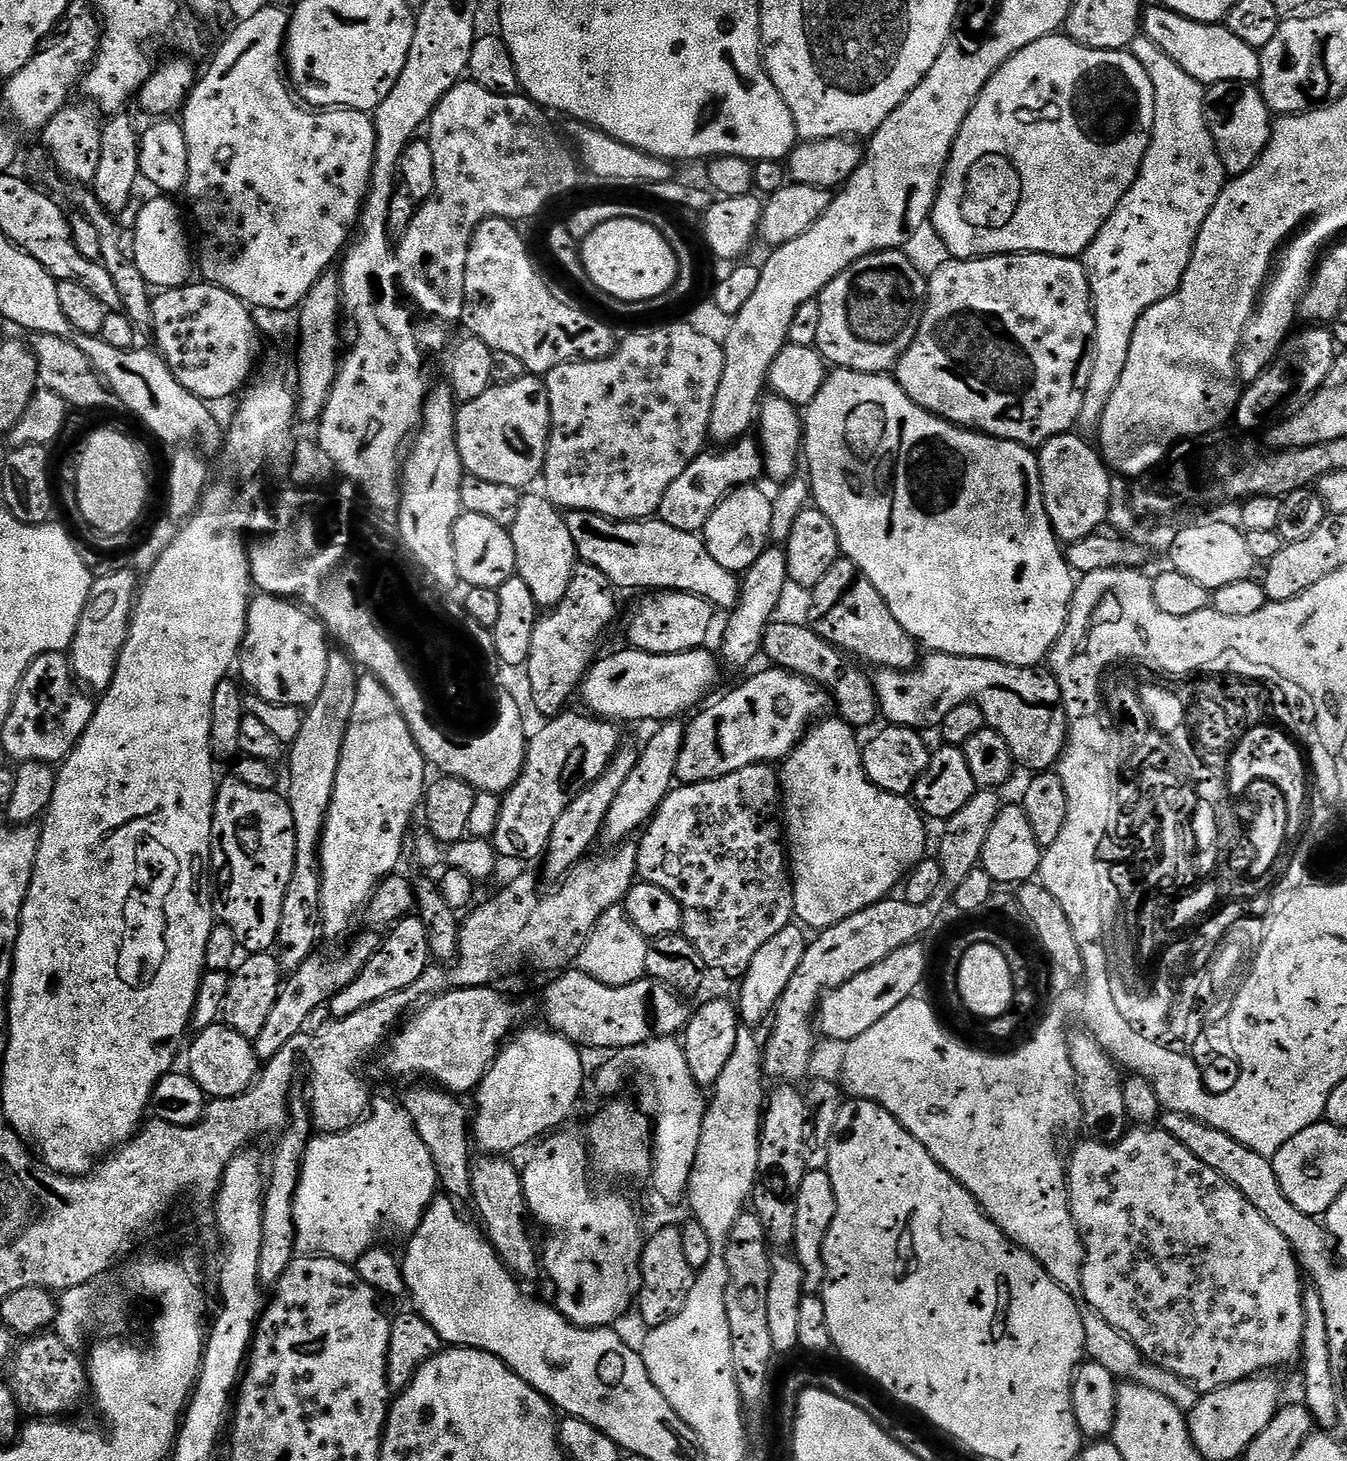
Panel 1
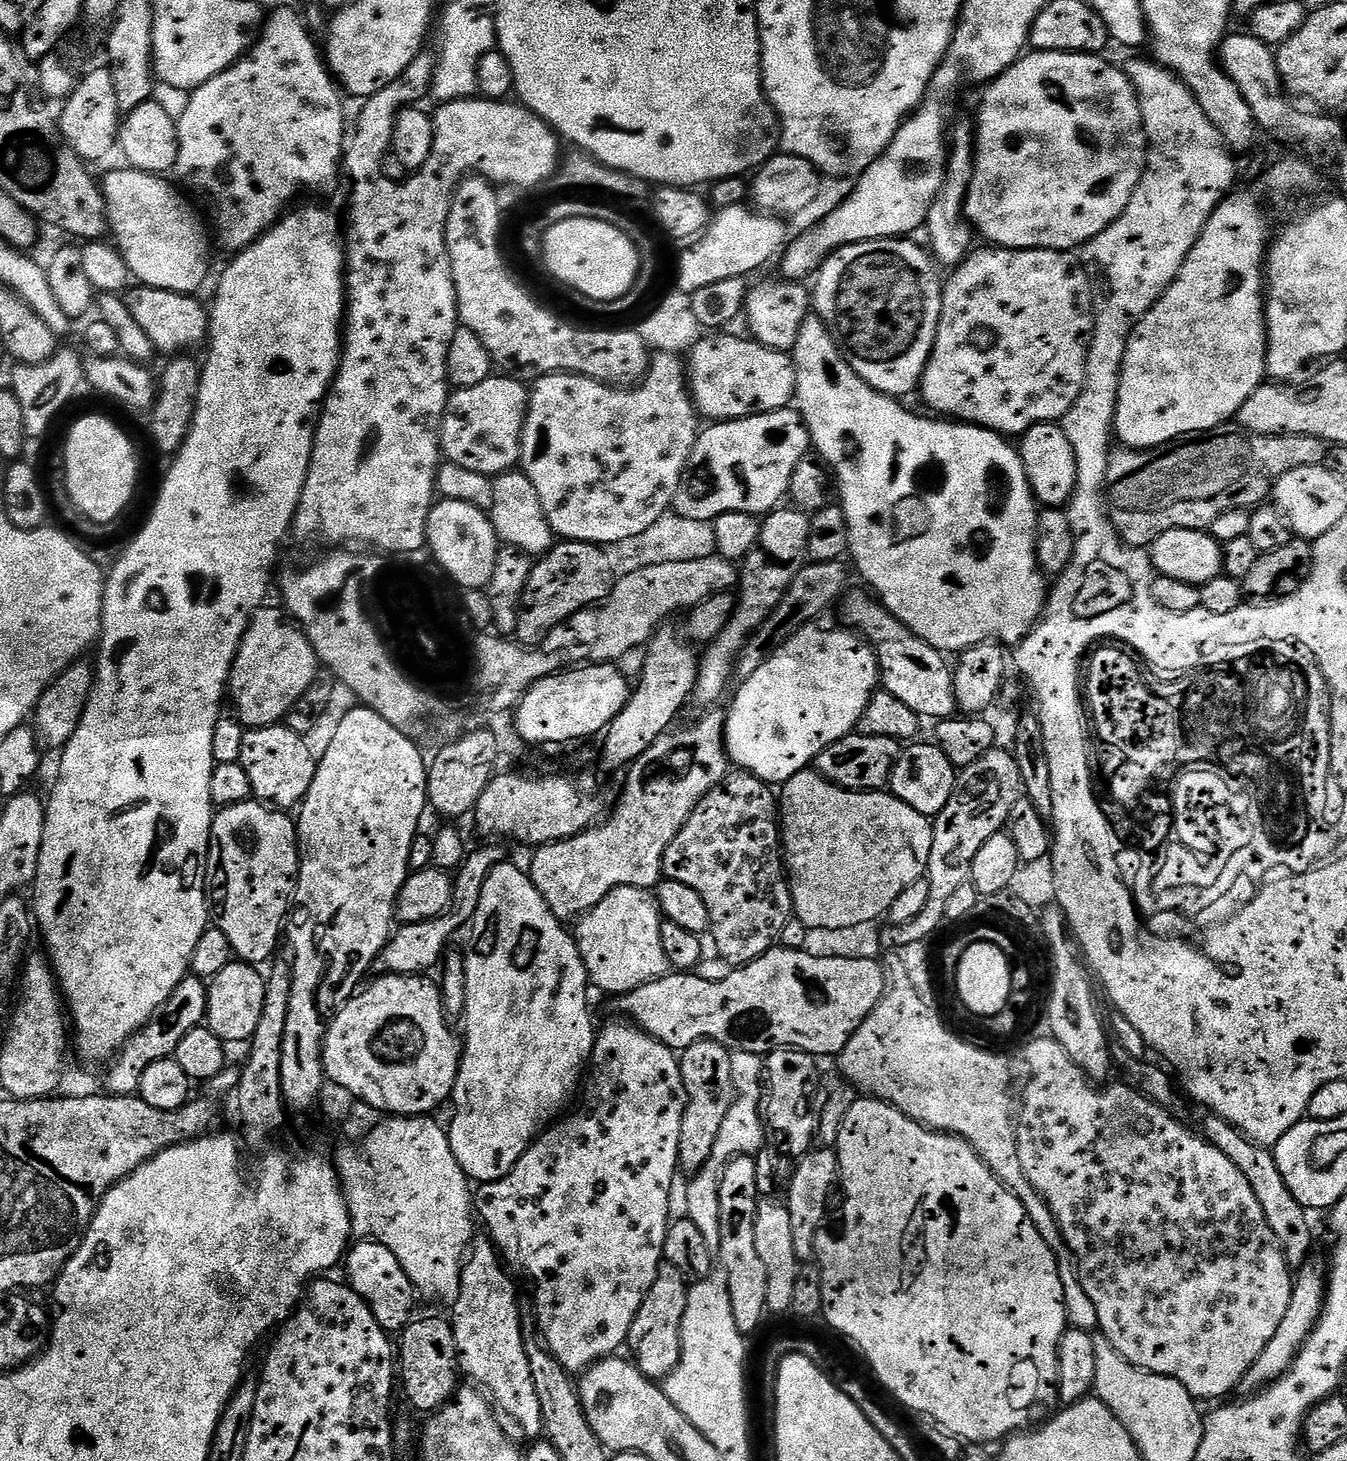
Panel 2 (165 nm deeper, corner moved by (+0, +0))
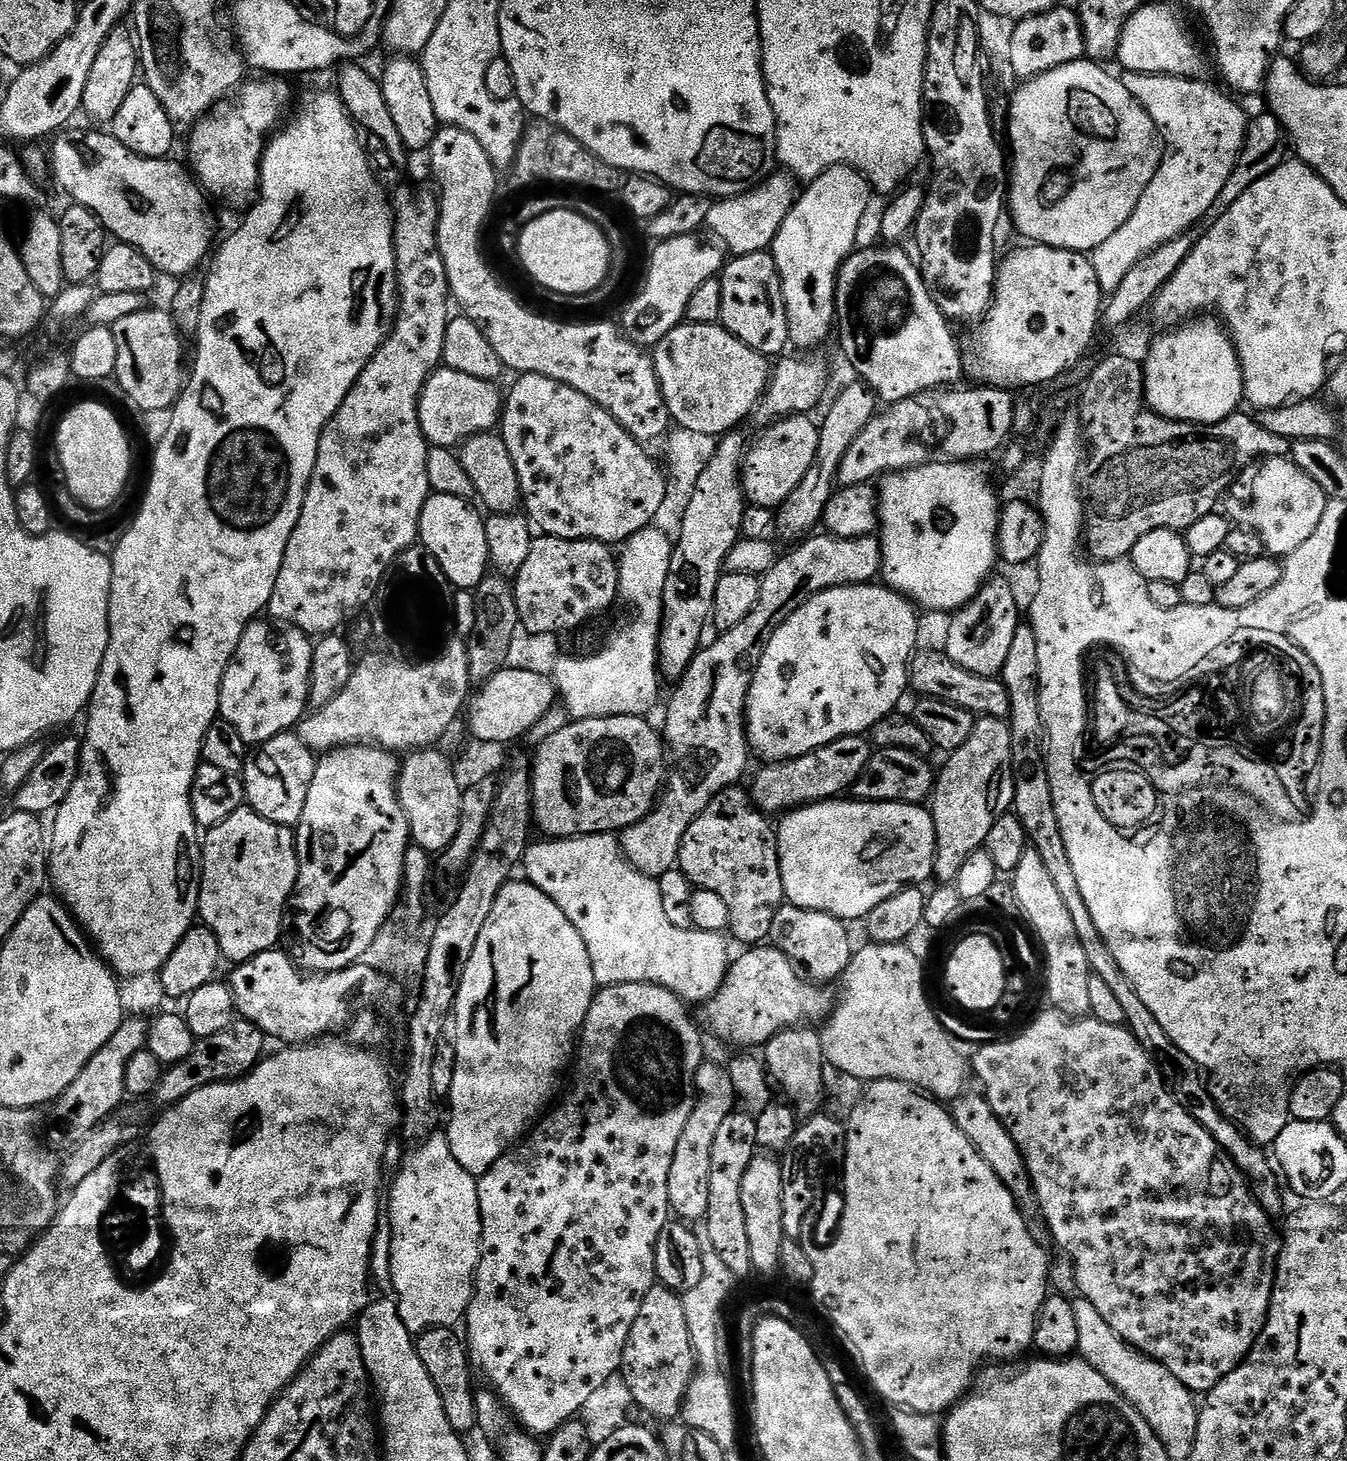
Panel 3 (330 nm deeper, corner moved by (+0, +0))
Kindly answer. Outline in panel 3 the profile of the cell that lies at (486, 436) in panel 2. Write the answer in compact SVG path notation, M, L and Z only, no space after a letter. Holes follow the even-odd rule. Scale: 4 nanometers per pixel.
M439 367L424 384L417 408L422 434L433 448L455 449L461 442L491 432L502 420L502 394L491 380L470 378L458 370ZM496 424L496 425L495 425Z

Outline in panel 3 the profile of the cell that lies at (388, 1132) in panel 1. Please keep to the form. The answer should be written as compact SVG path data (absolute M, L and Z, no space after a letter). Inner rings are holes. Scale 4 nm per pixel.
M434 1134L423 1144L413 1147L412 1152L404 1160L404 1165L400 1168L400 1173L396 1176L396 1181L392 1184L392 1189L387 1189L386 1206L390 1210L390 1230L392 1231L392 1279L390 1288L396 1293L395 1302L400 1311L402 1322L406 1322L406 1330L413 1334L429 1332L435 1328L455 1329L463 1321L468 1313L468 1303L472 1297L472 1286L476 1278L476 1268L480 1265L480 1235L482 1234L482 1222L480 1221L480 1203L478 1202L477 1177L471 1172L467 1172L462 1166L458 1166L458 1158L450 1150L450 1142L447 1135Z

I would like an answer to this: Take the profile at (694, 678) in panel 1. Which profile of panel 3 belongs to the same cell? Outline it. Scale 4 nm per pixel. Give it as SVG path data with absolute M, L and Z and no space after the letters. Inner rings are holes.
M505 667L471 693L466 704L466 720L468 716L471 739L512 746L519 736L526 735L551 710L552 703L556 704L557 700L556 685L549 677Z

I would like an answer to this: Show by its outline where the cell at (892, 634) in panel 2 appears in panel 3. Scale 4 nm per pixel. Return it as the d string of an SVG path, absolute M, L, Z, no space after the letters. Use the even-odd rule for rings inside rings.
M917 651L910 665L910 688L914 693L930 700L950 702L962 710L979 718L989 716L999 720L1007 720L1010 714L1010 694L1006 694L1006 686L995 676L979 676L962 670L943 651Z

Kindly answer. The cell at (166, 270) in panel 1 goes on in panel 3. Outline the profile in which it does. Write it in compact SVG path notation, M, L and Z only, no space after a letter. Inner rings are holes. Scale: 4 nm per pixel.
M92 130L96 132L72 132L69 136L66 134L60 134L51 141L52 152L50 148L50 176L56 184L69 196L73 205L79 206L86 209L87 212L93 212L95 216L100 220L101 224L104 225L104 231L109 237L115 238L119 243L128 244L132 248L142 253L142 255L148 259L152 267L156 269L157 273L163 274L164 272L168 276L176 276L175 278L188 278L193 275L192 272L200 263L209 259L210 253L213 251L214 243L212 244L212 224L208 221L208 208L204 205L206 201L205 193L202 191L199 184L196 183L195 179L190 175L189 169L185 167L183 163L175 164L172 158L161 158L159 160L146 160L143 156L135 156L130 149L126 146L122 146L117 142L116 137L111 134L105 134L103 131Z

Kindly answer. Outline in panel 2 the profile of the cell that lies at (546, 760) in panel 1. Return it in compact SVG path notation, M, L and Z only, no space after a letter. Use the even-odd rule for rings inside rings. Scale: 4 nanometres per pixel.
M478 850L467 855L464 863L454 876L452 890L452 907L450 914L430 918L426 922L414 922L413 924L400 924L393 931L389 941L380 952L374 968L377 973L391 974L394 976L415 976L427 973L427 968L432 968L441 963L448 944L448 939L459 930L460 927L469 925L477 917L481 902L481 892L488 869L492 865L491 858Z

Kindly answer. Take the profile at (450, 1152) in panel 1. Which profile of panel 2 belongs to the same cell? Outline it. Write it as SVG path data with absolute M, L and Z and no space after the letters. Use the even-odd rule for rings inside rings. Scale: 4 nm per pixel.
M481 1234L477 1240L475 1237L471 1241L470 1255L464 1261L460 1275L460 1294L454 1301L456 1309L450 1313L454 1338L460 1351L459 1369L465 1377L473 1376L477 1380L473 1381L486 1390L501 1413L504 1411L526 1435L536 1438L546 1428L544 1411L530 1374L516 1284L508 1277L504 1267L505 1261L487 1235Z

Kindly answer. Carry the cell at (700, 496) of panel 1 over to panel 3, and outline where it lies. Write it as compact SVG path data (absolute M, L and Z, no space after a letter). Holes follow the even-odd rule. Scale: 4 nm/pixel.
M785 416L774 424L763 429L760 441L747 449L742 465L742 487L745 497L755 507L779 509L790 494L806 478L806 470L810 470L810 462L814 462L814 454L818 454L820 429L817 421L802 416Z

